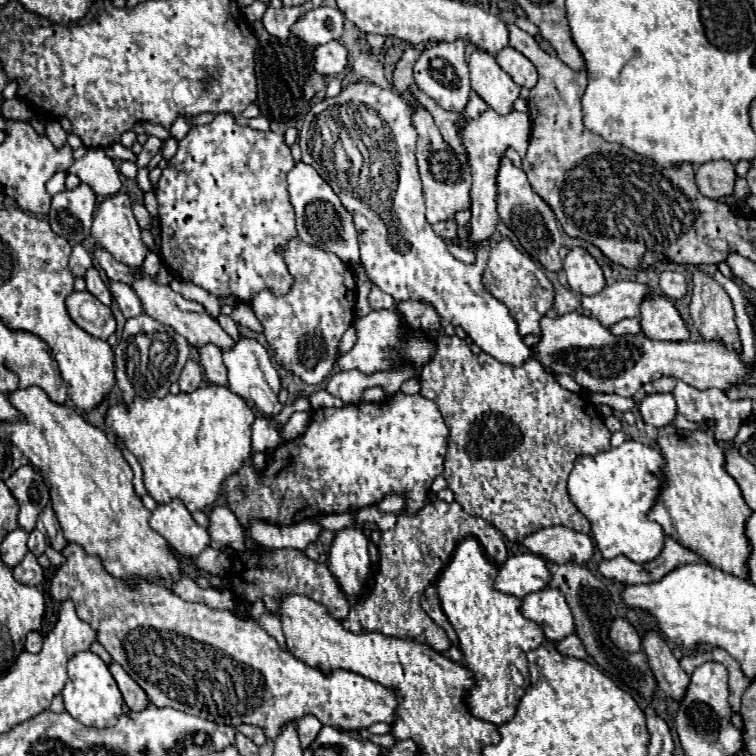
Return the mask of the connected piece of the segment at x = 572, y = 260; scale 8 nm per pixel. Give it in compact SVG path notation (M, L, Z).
M572 248L564 258L564 272L568 276L568 286L580 294L598 294L606 282L602 268L594 256L584 248Z

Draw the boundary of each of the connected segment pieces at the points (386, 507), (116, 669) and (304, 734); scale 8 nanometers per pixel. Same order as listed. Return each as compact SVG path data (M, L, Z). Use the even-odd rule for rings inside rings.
M386 496L382 502L378 502L376 504L376 508L380 510L380 512L392 512L392 514L398 514L400 510L402 510L402 506L404 506L404 500L400 498L400 496Z
M112 664L110 672L114 676L114 680L118 682L118 688L124 696L124 702L128 704L130 710L144 710L148 706L148 696L144 694L144 690L130 678L130 674L120 666L120 664Z
M306 714L304 718L298 720L298 734L300 734L300 744L302 744L302 748L308 748L308 746L314 742L314 738L316 738L318 732L320 732L320 728L322 728L322 724L320 724L318 718L312 716L312 714Z

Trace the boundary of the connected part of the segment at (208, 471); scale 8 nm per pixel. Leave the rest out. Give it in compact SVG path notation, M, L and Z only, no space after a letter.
M208 384L192 394L168 394L166 398L150 398L142 400L136 398L128 408L120 402L108 410L106 424L112 432L116 432L118 438L124 440L126 448L138 458L144 470L144 484L148 494L158 504L168 504L174 498L180 498L190 512L196 510L208 510L220 496L222 484L228 476L236 474L246 460L252 456L252 422L254 422L254 410L240 398L238 394L232 394L224 386Z

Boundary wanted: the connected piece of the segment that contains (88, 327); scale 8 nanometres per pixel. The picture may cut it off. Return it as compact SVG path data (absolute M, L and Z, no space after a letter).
M86 290L72 292L66 298L66 310L74 320L74 324L78 324L84 332L88 332L94 338L108 340L108 336L114 334L116 330L116 320L112 316L112 310Z

